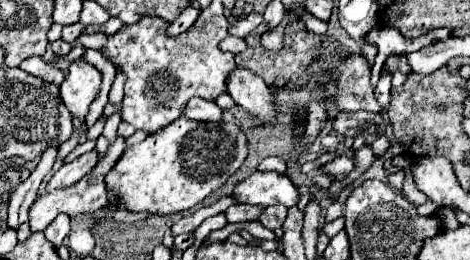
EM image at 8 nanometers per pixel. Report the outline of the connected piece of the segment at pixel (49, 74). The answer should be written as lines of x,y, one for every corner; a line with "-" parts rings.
29,57
29,59
25,59
19,67
21,67
25,73
29,73
29,75
33,75
33,77
39,77
39,79
43,79
43,81
47,81
47,83
61,85
61,81
65,79
65,75
63,75
63,71
61,71
59,67
43,61
41,57

